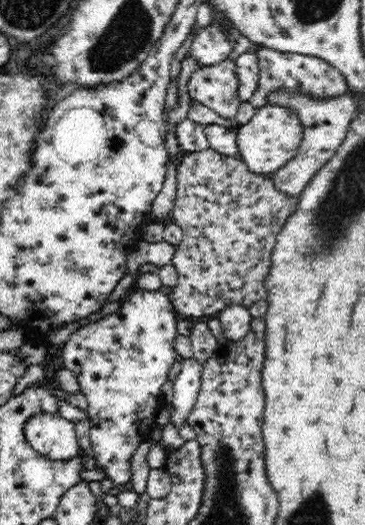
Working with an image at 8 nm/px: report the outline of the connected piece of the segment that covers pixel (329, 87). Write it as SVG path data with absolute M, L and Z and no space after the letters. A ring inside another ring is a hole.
M264 47L259 50L259 67L259 84L257 84L255 94L249 100L251 106L254 106L257 110L269 106L278 106L275 101L272 104L269 101L269 94L277 94L277 92L304 94L304 96L315 100L339 98L339 96L348 92L343 75L316 56L291 54L290 52L281 52Z

